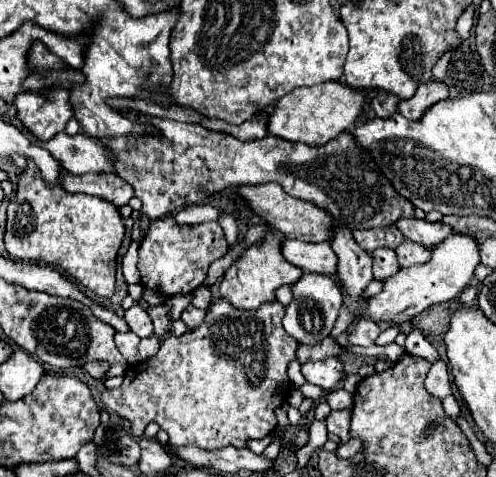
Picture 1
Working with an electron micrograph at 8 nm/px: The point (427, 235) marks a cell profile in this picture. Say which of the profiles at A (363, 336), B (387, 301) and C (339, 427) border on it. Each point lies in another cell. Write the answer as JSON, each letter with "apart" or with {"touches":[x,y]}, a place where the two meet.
{"A":"apart","B":{"touches":[442,240]},"C":"apart"}

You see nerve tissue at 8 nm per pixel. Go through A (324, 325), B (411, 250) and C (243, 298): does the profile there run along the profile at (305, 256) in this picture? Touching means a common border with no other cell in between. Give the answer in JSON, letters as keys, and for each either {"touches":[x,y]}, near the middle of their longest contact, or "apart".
{"A":{"touches":[320,273]},"B":"apart","C":{"touches":[286,259]}}

